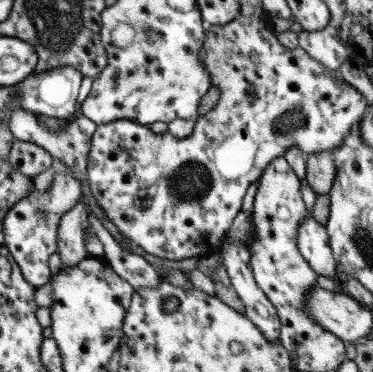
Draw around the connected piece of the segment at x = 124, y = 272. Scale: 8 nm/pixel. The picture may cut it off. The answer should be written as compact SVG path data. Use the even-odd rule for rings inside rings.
M91 210L88 211L88 221L91 230L103 244L104 258L118 276L131 284L135 291L140 288L157 288L161 277L152 265L143 257L125 251Z

